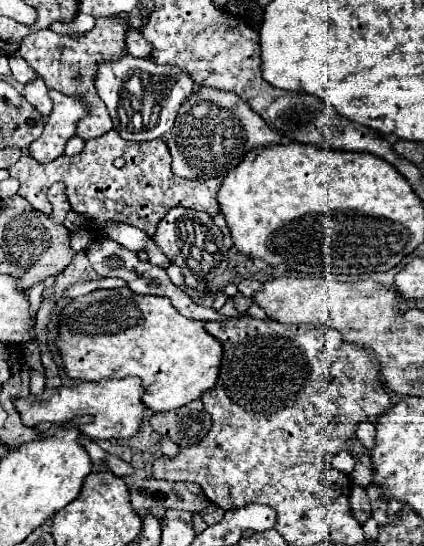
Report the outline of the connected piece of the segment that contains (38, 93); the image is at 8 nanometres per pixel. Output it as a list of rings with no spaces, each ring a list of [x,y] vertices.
[[[40,75],[24,85],[24,97],[44,117],[48,117],[48,113],[52,111],[52,101],[50,101],[50,95],[48,95],[48,87],[46,87],[46,83],[44,83],[44,79]]]

